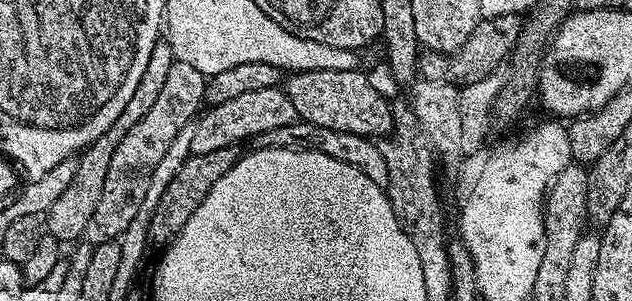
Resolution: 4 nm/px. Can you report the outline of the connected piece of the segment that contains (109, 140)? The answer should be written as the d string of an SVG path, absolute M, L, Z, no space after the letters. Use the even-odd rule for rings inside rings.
M165 39L156 41L153 51L149 51L149 63L145 63L145 71L141 75L141 83L137 83L137 91L133 91L133 99L125 103L125 111L117 115L117 123L105 131L105 135L98 137L93 144L87 146L77 157L77 172L69 183L69 187L60 197L57 203L53 203L51 210L45 214L45 229L50 236L57 238L61 243L75 243L88 228L92 228L97 202L101 200L101 191L105 191L105 175L109 172L109 159L113 159L113 151L121 144L121 139L129 135L129 130L149 112L149 107L157 99L165 79L169 76L169 67L175 62L173 47Z

